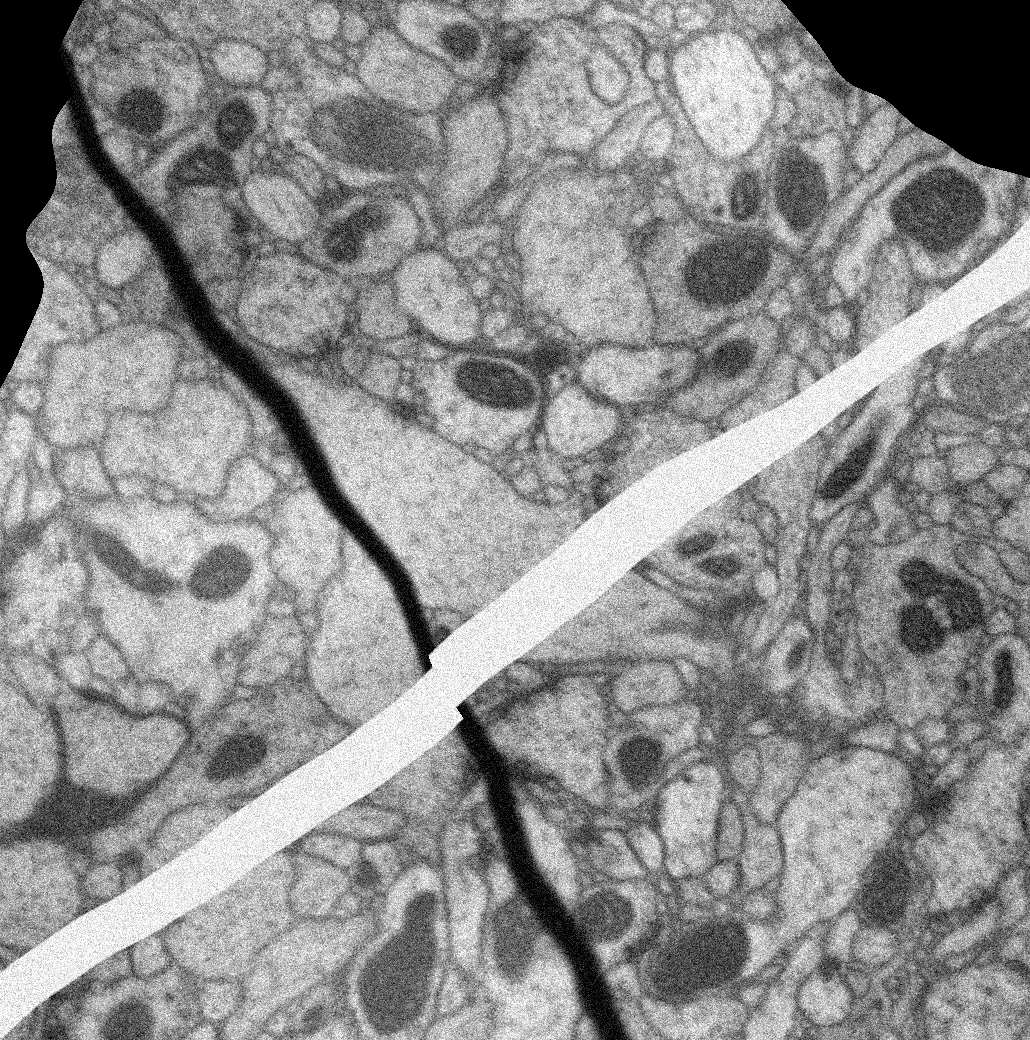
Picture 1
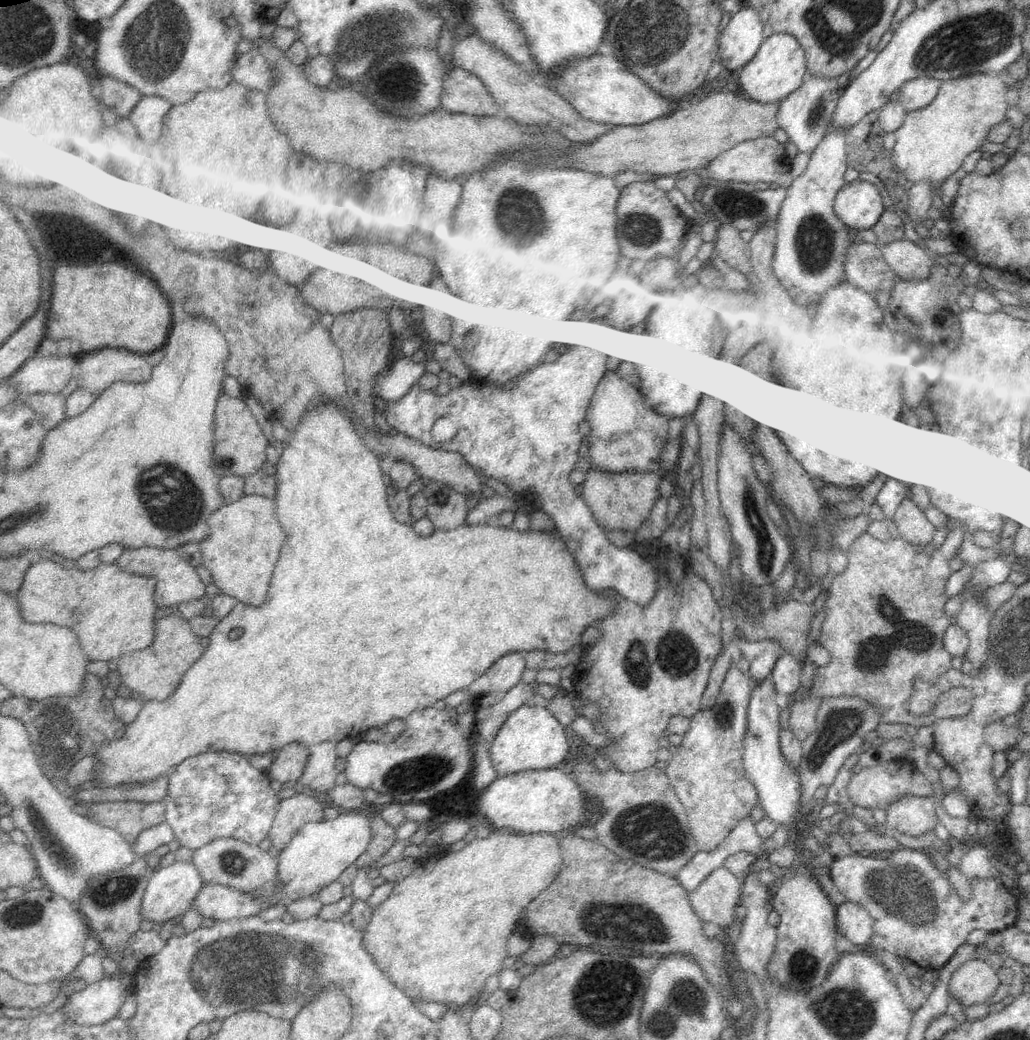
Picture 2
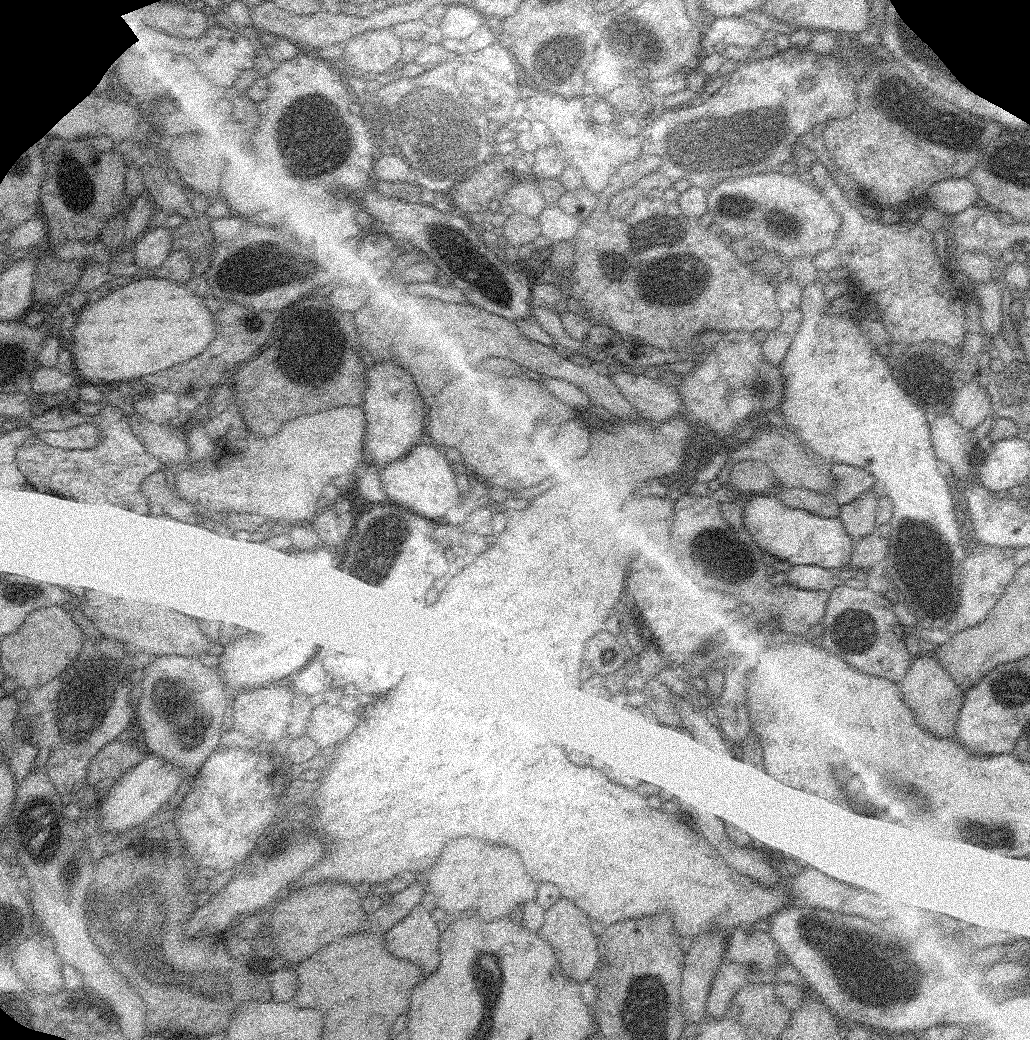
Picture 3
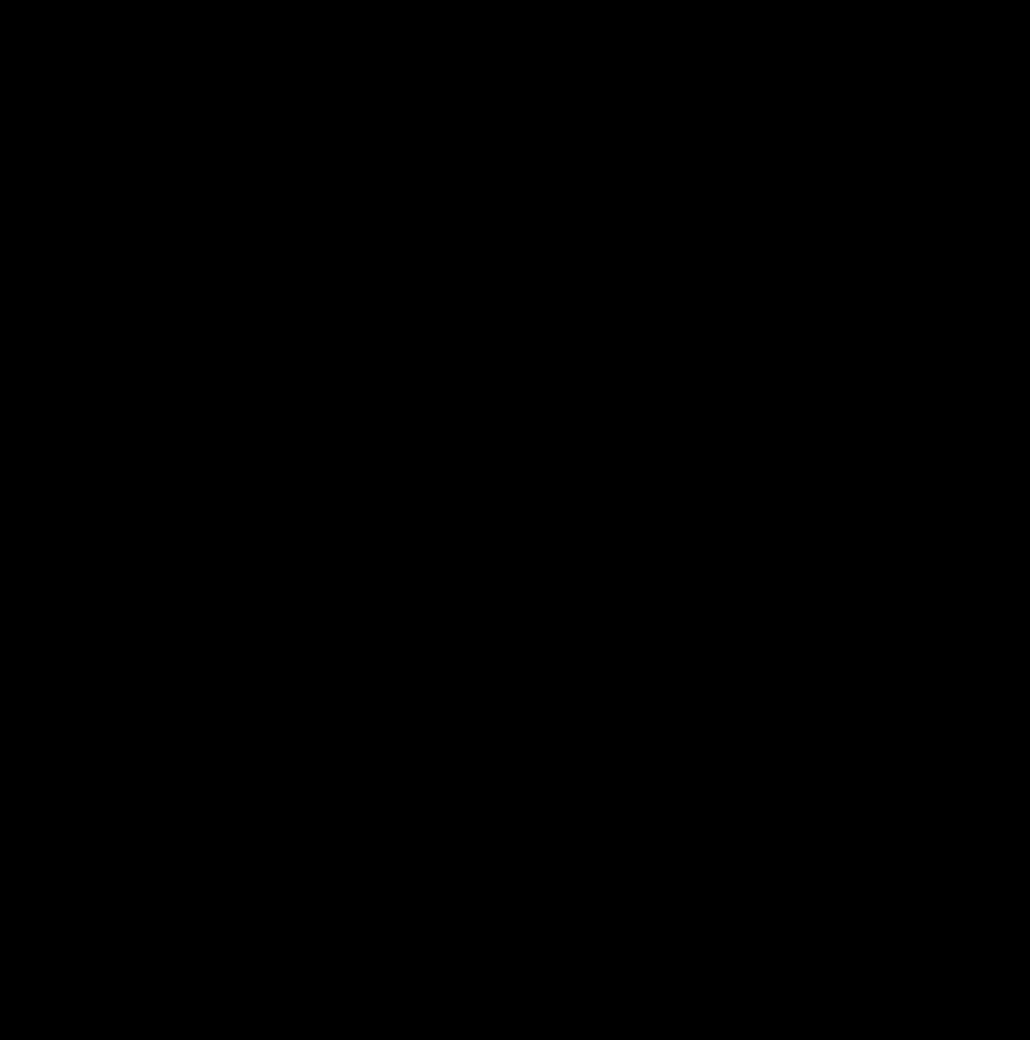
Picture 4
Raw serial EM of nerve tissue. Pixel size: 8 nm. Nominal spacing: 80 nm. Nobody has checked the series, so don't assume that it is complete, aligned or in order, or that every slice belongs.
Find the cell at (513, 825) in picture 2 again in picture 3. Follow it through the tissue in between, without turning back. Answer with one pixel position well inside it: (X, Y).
(394, 412)

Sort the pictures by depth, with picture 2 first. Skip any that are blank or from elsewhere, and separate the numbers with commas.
2, 1, 3

